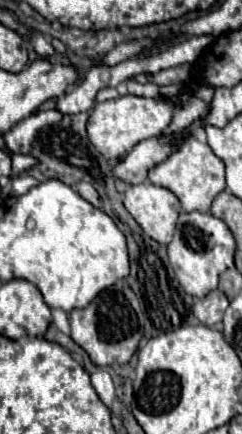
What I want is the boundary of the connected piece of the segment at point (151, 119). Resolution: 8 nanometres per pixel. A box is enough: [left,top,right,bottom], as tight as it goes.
[86,96,174,162]

